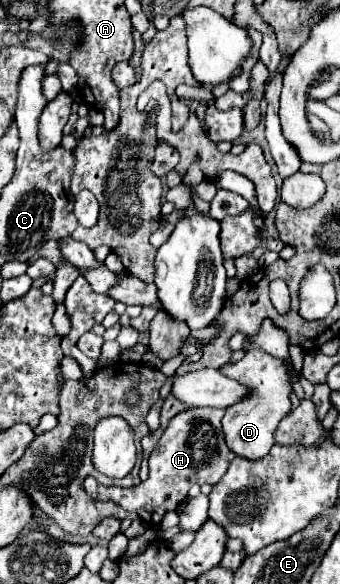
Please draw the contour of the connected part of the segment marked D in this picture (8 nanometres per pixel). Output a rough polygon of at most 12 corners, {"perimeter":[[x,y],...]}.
{"perimeter":[[250,349],[220,371],[250,387],[228,407],[228,449],[266,457],[290,405],[292,365]]}

